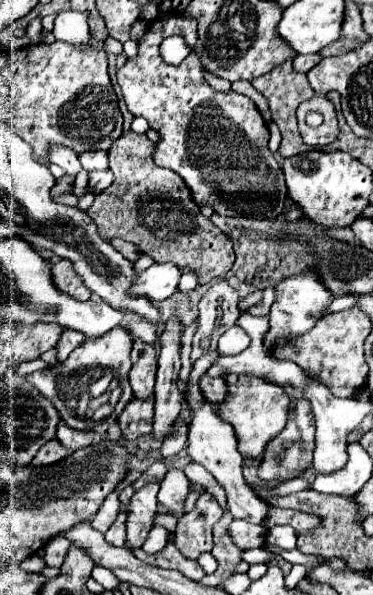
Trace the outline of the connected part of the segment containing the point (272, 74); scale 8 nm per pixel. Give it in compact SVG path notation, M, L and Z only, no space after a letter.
M287 59L283 61L281 65L277 65L273 71L269 71L267 75L261 75L257 79L251 81L251 85L269 101L269 109L271 109L271 115L273 115L273 121L279 125L281 129L281 135L283 135L283 141L279 145L279 155L281 157L293 157L293 155L299 155L305 151L305 145L299 137L299 131L297 131L297 119L295 119L295 109L301 101L305 99L311 99L313 97L313 89L309 87L309 81L303 73L297 73L293 69L293 59Z

